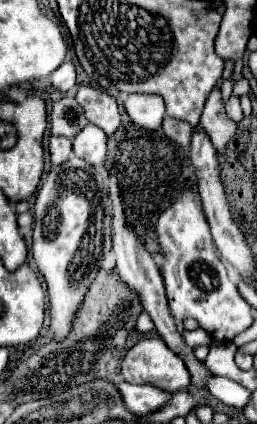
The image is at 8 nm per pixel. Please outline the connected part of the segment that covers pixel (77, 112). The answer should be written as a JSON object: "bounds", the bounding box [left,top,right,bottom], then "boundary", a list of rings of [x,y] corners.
{"bounds":[51,94,87,138],"boundary":[[[73,94],[53,104],[53,114],[51,114],[51,134],[53,136],[73,138],[83,126],[87,126],[87,118]]]}

